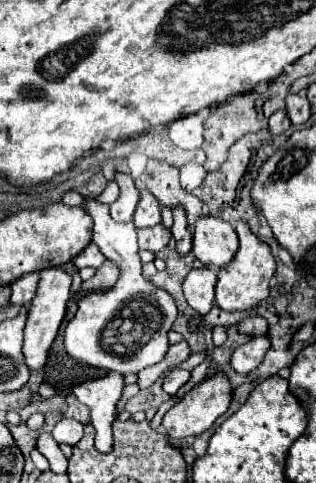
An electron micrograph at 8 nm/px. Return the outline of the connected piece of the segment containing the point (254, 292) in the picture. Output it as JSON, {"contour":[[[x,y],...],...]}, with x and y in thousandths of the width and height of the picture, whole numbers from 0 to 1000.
{"contour":[[[772,453],[747,462],[747,482],[759,495],[759,516],[741,536],[696,557],[684,586],[684,631],[709,644],[778,644],[842,619],[854,607],[854,578],[873,561],[873,540],[854,524],[854,507],[816,495]]]}

